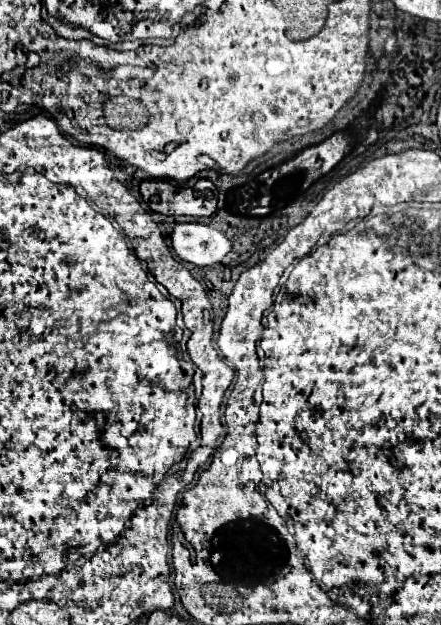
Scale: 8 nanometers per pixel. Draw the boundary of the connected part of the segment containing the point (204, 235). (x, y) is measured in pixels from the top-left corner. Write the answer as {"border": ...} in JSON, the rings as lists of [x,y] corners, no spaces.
{"border":[[[177,223],[171,241],[179,259],[199,267],[217,265],[231,251],[229,239],[221,231],[203,223]]]}

